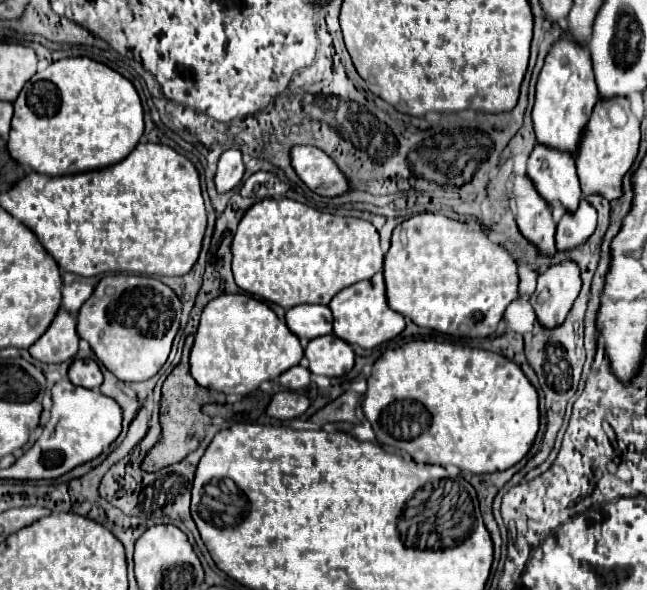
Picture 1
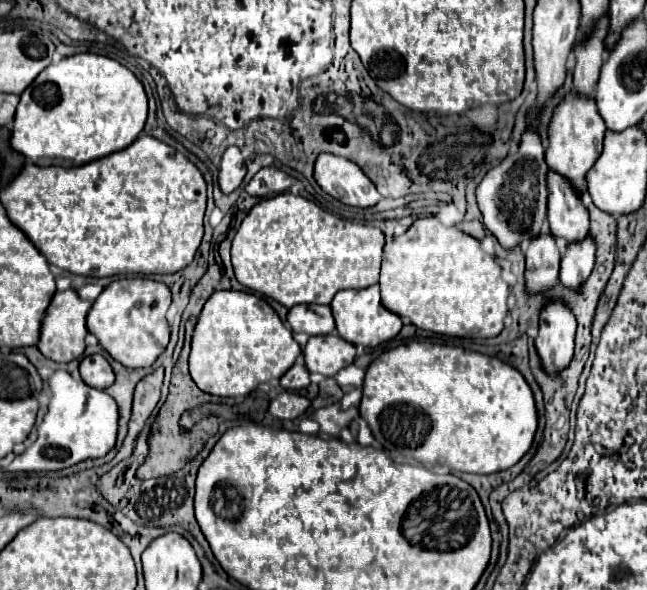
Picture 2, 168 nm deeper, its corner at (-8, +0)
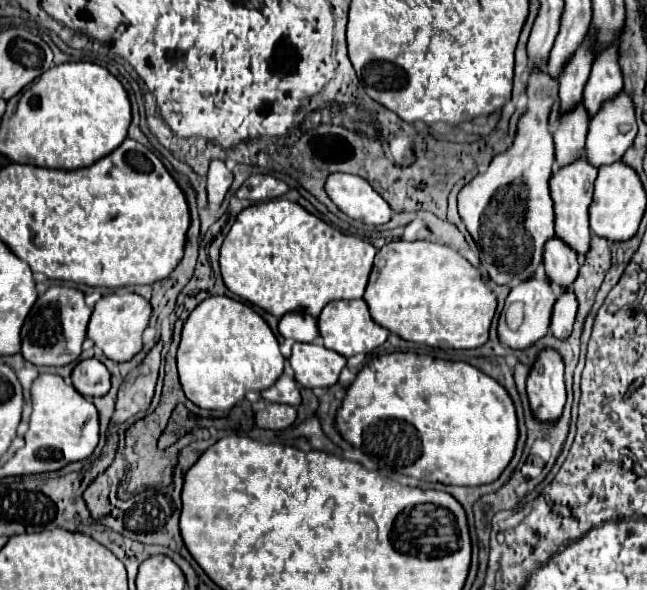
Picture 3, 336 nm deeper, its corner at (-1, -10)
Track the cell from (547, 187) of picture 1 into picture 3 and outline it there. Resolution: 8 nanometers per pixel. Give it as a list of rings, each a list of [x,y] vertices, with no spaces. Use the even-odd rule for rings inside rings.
[[[552,237],[546,243],[544,269],[546,269],[546,279],[552,285],[558,285],[560,289],[570,289],[570,285],[578,277],[578,269],[580,269],[578,255],[558,237]]]

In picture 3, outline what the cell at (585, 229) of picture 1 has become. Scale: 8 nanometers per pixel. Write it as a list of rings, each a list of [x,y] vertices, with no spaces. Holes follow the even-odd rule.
[[[562,291],[558,295],[556,305],[554,305],[552,325],[550,325],[550,331],[556,339],[568,339],[570,337],[574,317],[576,317],[576,309],[578,309],[578,301],[576,301],[574,293],[572,291]]]

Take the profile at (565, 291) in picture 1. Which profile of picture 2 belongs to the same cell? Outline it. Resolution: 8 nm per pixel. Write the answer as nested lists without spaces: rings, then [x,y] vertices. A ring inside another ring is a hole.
[[[555,299],[543,307],[539,315],[539,335],[535,339],[537,353],[545,371],[561,371],[573,357],[577,321],[563,299]]]

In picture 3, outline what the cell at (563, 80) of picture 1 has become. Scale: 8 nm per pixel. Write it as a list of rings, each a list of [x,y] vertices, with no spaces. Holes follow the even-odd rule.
[[[582,155],[576,163],[558,169],[550,179],[550,191],[552,191],[552,199],[554,199],[554,211],[556,211],[556,237],[562,239],[570,249],[574,249],[576,255],[580,257],[580,261],[586,257],[586,251],[590,251],[588,207],[592,203],[596,175],[598,175],[598,171]]]

